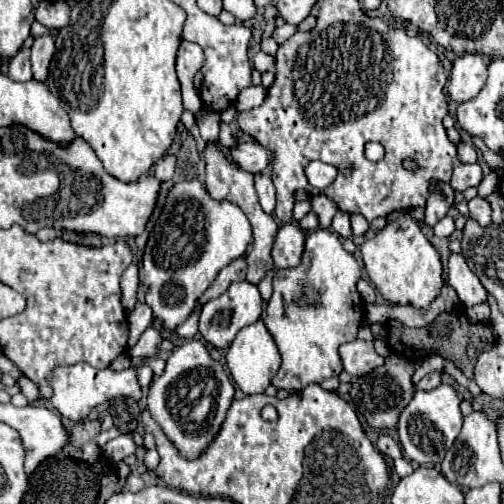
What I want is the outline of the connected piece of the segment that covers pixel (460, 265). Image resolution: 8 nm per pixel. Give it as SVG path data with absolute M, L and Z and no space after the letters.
M451 253L447 263L447 283L457 291L461 303L465 307L473 307L477 303L487 301L487 291L481 285L479 277L469 269L465 257L461 253Z

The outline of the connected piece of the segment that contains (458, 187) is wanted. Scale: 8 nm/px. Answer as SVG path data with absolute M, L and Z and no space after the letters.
M477 163L473 165L457 165L453 169L453 177L451 177L451 187L453 191L465 191L469 187L477 187L483 179L483 173L481 173L481 167Z

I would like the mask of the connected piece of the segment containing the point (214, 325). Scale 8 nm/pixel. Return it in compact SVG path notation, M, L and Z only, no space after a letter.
M249 281L231 283L225 293L221 293L219 297L215 297L203 305L203 311L199 317L199 333L213 347L227 349L233 343L239 329L255 323L261 317L261 311L263 311L263 299L261 299L259 289L253 283L249 283Z

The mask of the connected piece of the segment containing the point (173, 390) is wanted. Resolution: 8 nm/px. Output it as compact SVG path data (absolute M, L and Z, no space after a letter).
M187 341L173 349L167 359L167 367L161 377L155 377L147 395L147 407L153 419L163 427L165 435L177 443L177 449L187 457L195 459L217 435L225 411L233 401L233 383L223 365L211 359L203 341Z

